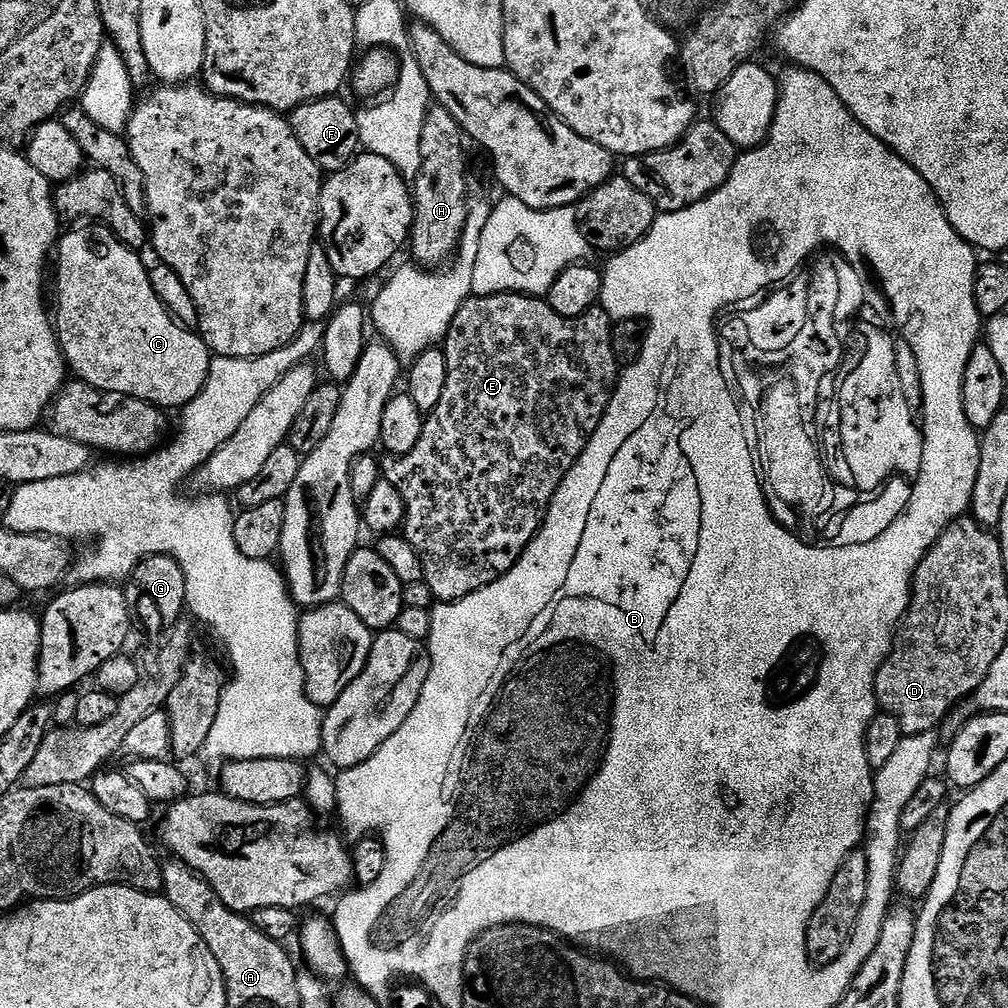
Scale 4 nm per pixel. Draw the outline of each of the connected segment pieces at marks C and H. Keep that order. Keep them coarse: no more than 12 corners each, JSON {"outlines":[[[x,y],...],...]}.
{"outlines":[[[107,226],[65,231],[54,327],[65,365],[161,410],[214,359]],[[429,107],[410,249],[440,266],[468,216],[466,137]]]}

